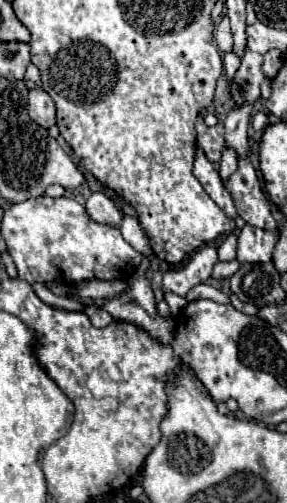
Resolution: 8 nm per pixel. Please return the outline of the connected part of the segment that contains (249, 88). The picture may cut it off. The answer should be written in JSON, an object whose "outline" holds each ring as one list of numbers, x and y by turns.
{"outline":[[246,51,238,73,234,75,234,85,242,91,248,103,254,103,260,97,260,83,264,81,262,73,262,55]]}

